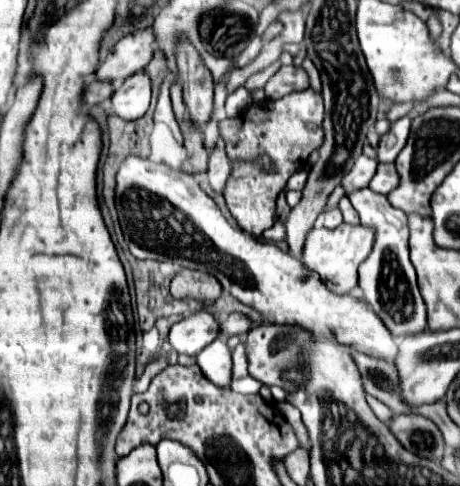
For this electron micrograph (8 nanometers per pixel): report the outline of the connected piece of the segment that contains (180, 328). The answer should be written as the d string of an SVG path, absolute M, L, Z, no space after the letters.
M198 311L196 315L184 317L170 329L170 345L178 353L198 355L206 345L210 345L216 337L220 337L220 323L212 313Z

